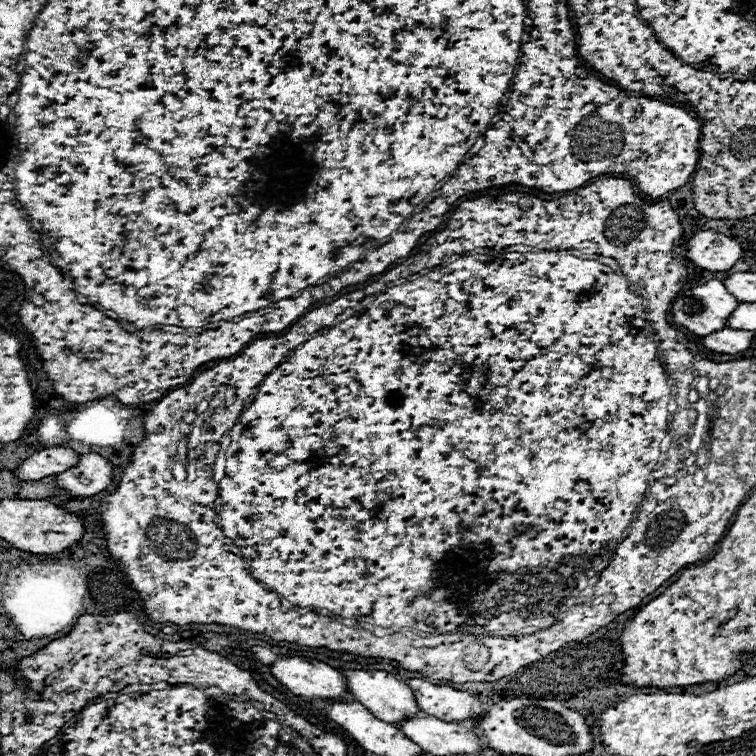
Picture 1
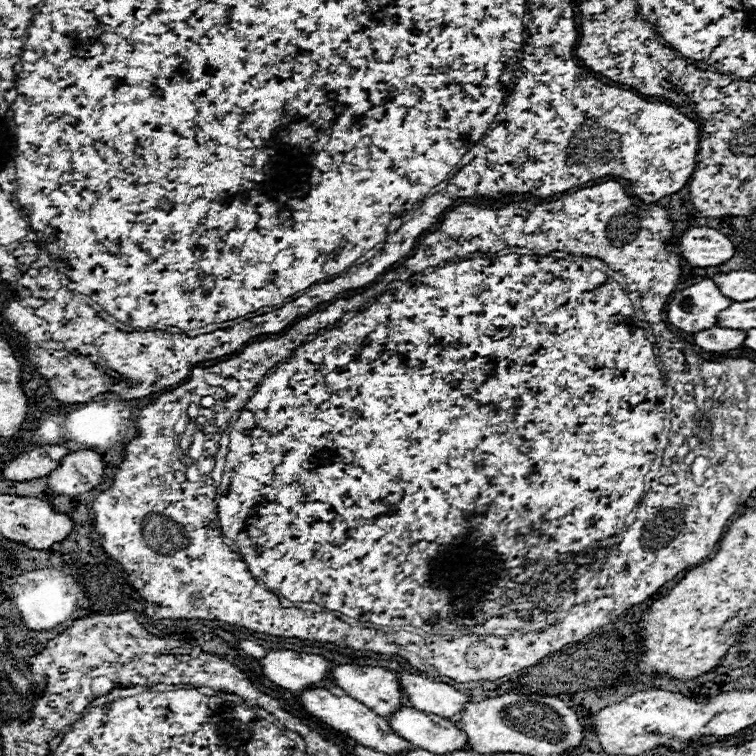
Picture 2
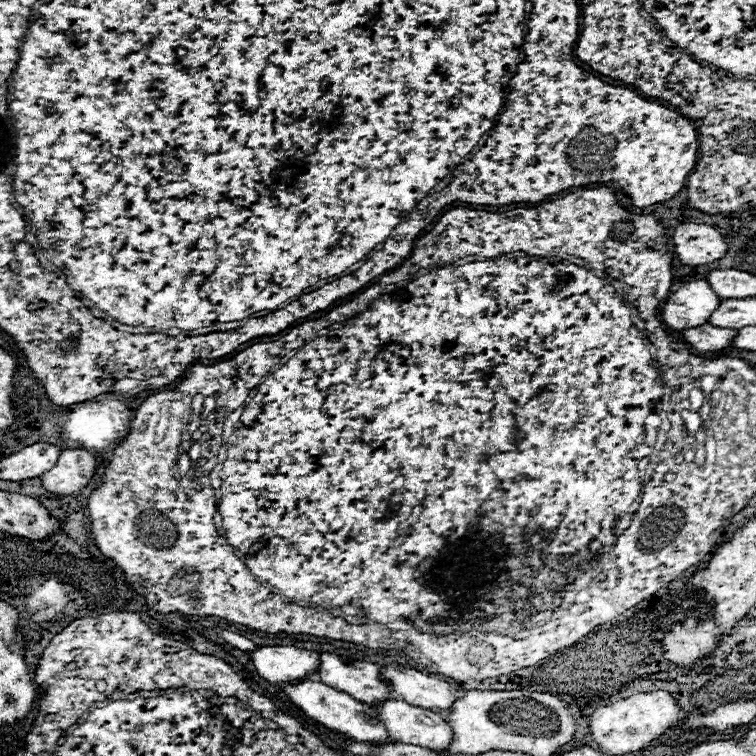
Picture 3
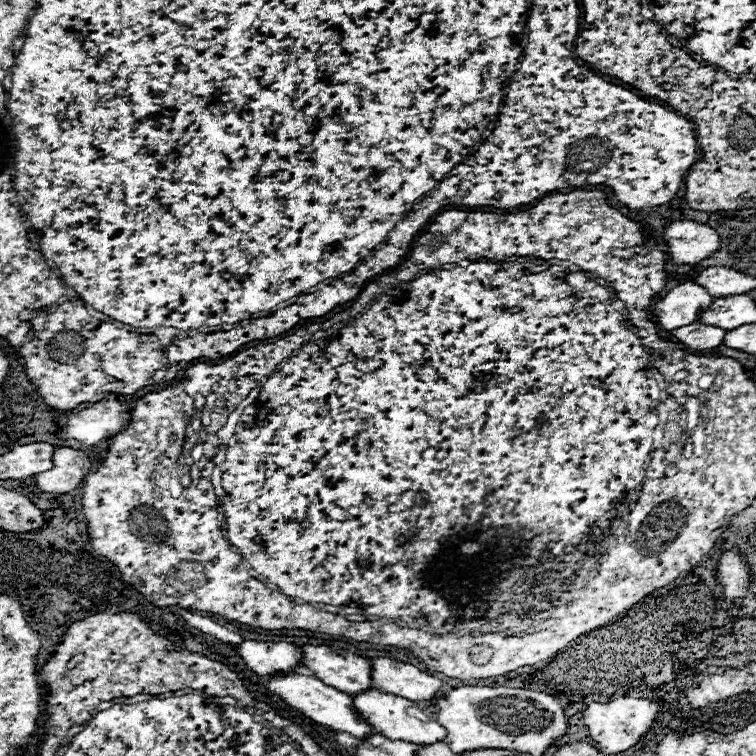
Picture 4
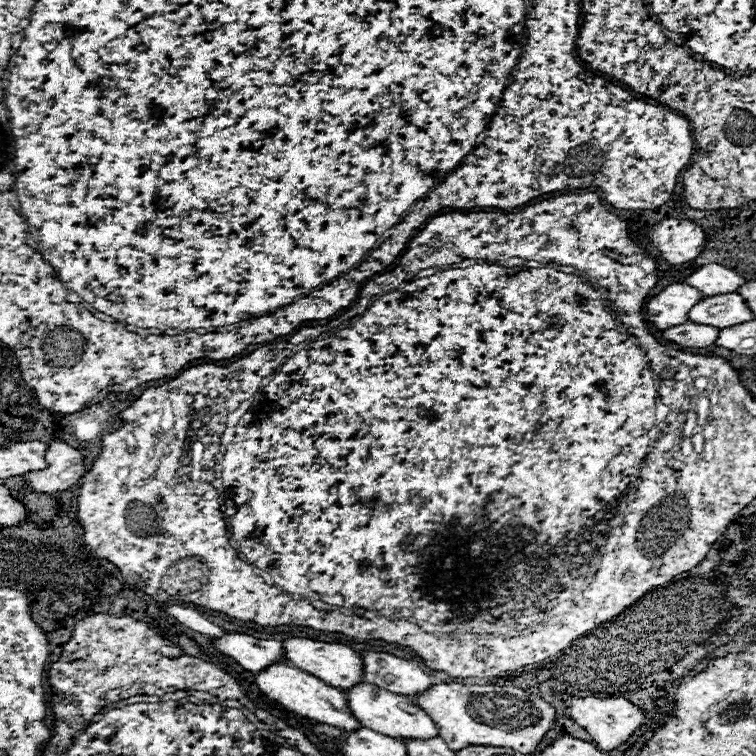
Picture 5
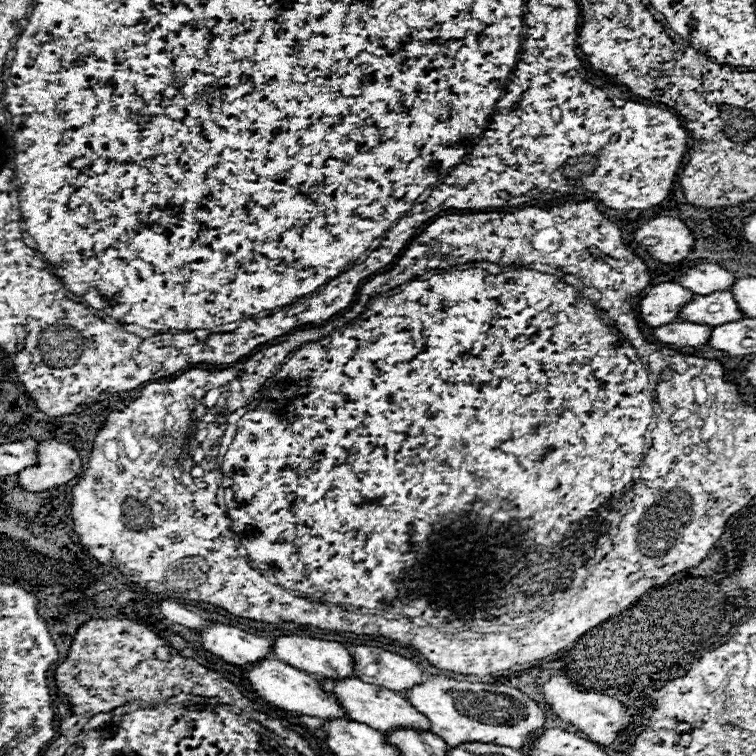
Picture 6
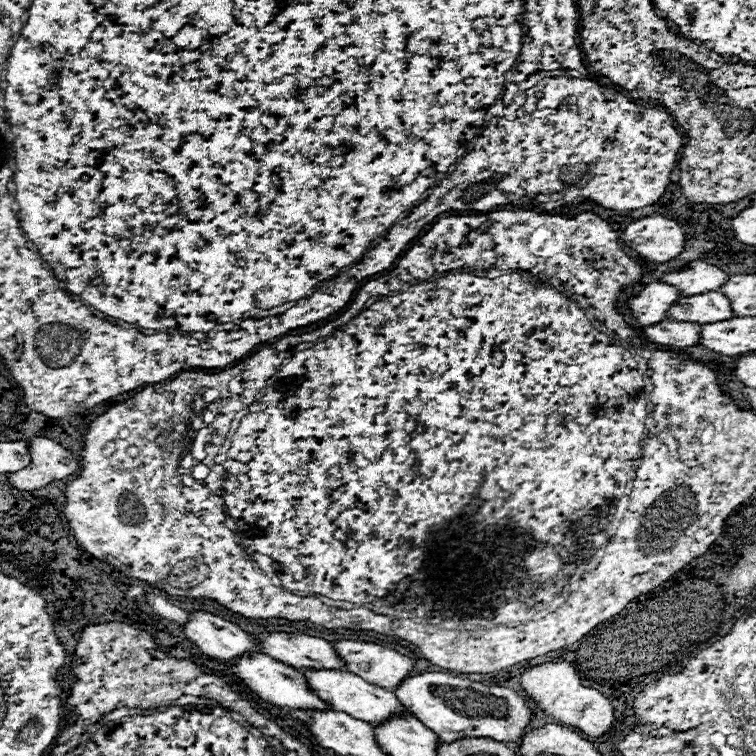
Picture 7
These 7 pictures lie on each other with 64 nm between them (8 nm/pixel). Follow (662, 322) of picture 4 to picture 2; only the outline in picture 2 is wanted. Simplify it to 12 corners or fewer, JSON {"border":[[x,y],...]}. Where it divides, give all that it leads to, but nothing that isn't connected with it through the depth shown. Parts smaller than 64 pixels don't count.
{"border":[[708,278],[676,292],[666,318],[692,334],[730,302]]}

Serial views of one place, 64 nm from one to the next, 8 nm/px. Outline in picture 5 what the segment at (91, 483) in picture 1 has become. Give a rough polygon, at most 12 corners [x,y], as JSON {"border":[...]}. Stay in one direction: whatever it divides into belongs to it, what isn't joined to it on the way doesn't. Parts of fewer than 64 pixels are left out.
{"border":[[48,442],[44,470],[24,474],[34,492],[66,490],[86,472],[84,456]]}

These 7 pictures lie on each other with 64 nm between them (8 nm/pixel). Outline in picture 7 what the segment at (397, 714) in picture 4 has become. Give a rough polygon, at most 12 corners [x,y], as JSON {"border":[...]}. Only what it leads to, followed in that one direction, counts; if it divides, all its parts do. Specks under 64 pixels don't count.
{"border":[[306,668],[334,710],[368,724],[408,712],[394,692],[346,670]]}

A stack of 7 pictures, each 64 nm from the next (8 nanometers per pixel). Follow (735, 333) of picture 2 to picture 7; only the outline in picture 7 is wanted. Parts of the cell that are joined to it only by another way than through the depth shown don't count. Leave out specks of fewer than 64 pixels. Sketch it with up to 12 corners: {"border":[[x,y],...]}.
{"border":[[662,320],[642,328],[648,342],[662,346],[696,346],[694,322]]}

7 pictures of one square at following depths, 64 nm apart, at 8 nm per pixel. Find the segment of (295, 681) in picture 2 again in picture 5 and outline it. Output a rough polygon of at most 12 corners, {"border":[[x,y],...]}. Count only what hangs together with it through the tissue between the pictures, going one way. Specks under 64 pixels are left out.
{"border":[[240,632],[212,638],[244,670],[284,662],[280,640]]}

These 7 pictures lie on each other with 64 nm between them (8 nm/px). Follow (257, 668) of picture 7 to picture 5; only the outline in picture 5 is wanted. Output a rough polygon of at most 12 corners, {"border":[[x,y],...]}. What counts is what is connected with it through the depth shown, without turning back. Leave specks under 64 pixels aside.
{"border":[[290,666],[256,672],[266,698],[316,722],[360,728],[344,692]]}

